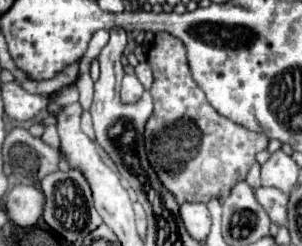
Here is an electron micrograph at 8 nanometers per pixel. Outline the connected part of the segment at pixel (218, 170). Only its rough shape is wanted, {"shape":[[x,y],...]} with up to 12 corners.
{"shape":[[156,33],[146,151],[176,201],[224,197],[268,137],[222,117]]}

